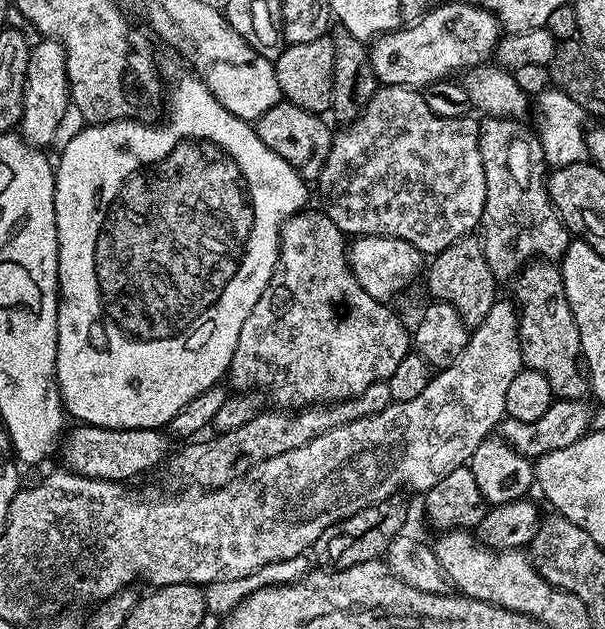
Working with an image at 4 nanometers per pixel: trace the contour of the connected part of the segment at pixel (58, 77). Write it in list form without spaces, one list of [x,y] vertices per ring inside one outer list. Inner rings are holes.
[[[57,40],[38,41],[42,42],[33,43],[28,56],[26,79],[22,85],[20,134],[30,145],[46,148],[53,143],[60,116],[64,116],[64,112],[72,103],[70,81],[66,75],[66,49]]]

